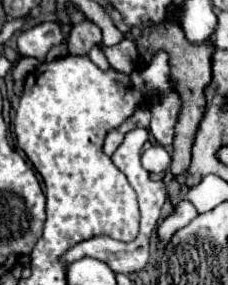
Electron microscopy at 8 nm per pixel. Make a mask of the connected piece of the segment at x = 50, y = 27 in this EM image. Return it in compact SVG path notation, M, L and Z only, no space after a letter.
M43 22L39 26L33 26L31 30L21 32L17 38L19 54L21 56L33 56L43 60L51 46L63 42L63 32L59 22Z

